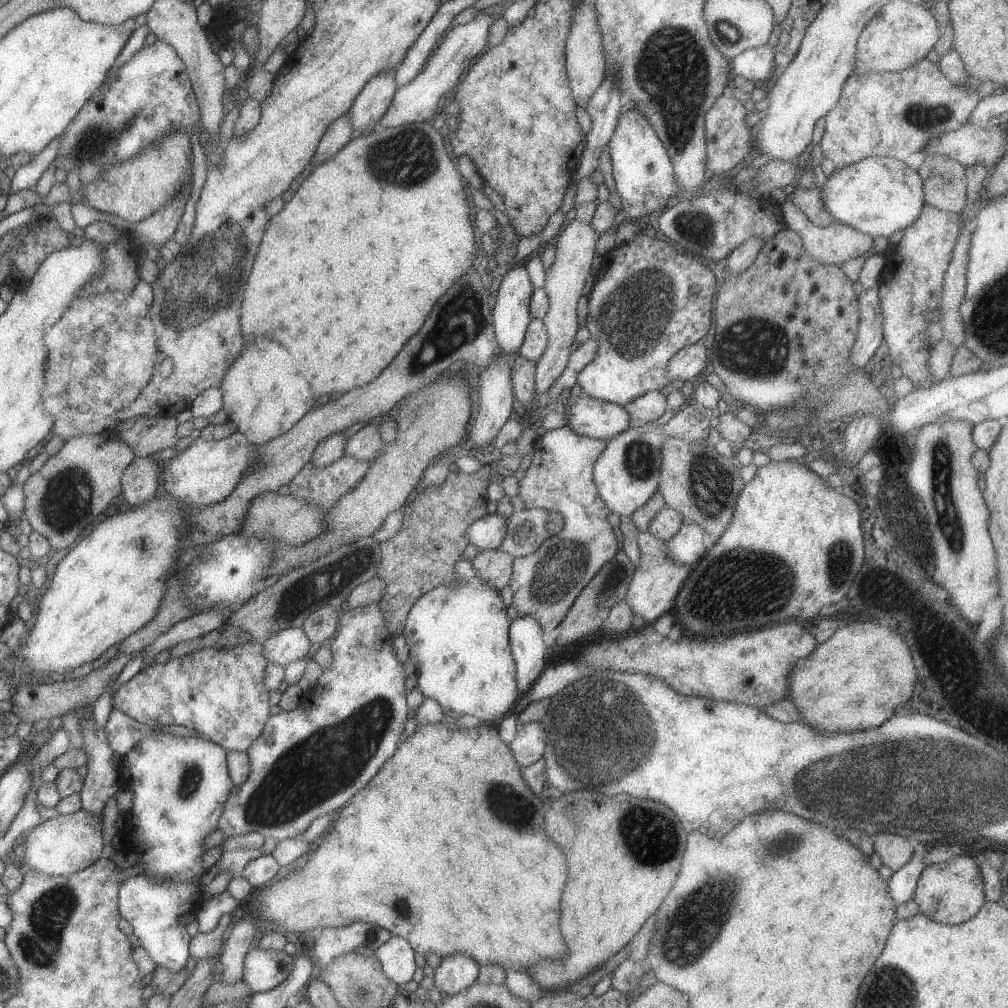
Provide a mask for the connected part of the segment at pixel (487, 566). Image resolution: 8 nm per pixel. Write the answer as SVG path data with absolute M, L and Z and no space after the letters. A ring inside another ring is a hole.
M490 549L478 552L473 565L482 580L500 591L510 582L513 560L513 556L502 549Z

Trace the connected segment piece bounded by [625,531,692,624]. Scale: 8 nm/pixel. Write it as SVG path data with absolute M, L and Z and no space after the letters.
M648 531L638 533L637 545L641 561L635 568L625 600L634 614L644 619L645 624L654 624L661 615L672 612L676 597L691 573L692 566L674 562L669 557L667 541L652 536Z

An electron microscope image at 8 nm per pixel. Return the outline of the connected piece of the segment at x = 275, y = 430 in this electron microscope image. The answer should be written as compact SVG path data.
M260 334L260 348L258 338L244 346L242 356L228 369L222 390L223 408L229 419L236 423L238 432L244 433L257 446L287 433L314 405L310 386L298 376L290 352L264 334Z

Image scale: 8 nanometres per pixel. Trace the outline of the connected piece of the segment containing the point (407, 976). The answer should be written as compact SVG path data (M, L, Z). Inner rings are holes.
M395 936L381 944L375 951L375 955L385 975L399 987L403 987L412 980L416 972L414 952L412 945L405 938Z

